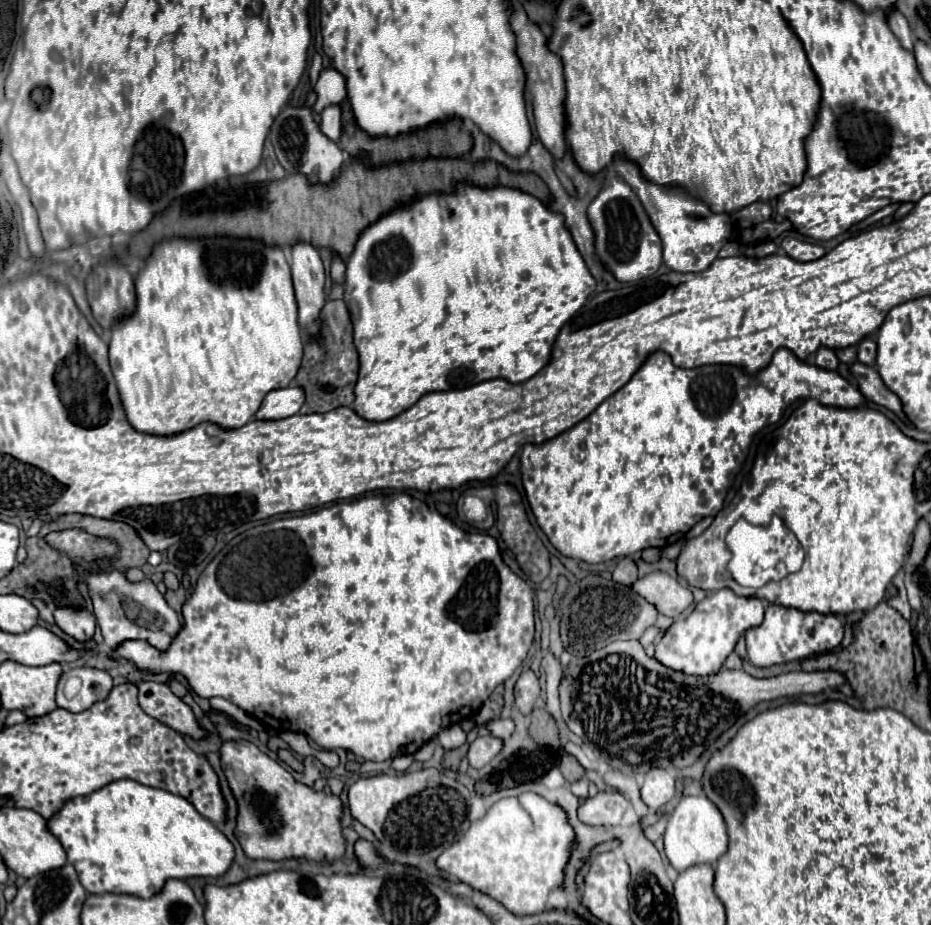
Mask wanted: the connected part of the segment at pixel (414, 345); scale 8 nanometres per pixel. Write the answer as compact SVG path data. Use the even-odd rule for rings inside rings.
M457 185L457 193L433 193L417 199L411 205L399 207L389 215L383 215L377 223L369 225L355 245L347 261L345 275L345 305L349 307L353 321L353 337L359 353L359 379L355 385L355 401L353 409L359 417L367 421L387 421L409 407L413 407L423 395L433 391L449 391L449 389L465 389L475 383L487 379L505 379L509 383L523 383L531 379L537 371L541 371L551 355L553 341L563 327L587 301L587 297L595 291L595 279L589 273L581 253L577 251L569 231L563 227L563 215L547 209L539 199L509 187L495 189L479 189L471 185ZM379 271L403 271L391 279L379 281Z

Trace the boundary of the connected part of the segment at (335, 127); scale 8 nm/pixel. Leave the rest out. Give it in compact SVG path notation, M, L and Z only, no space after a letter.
M329 105L323 109L319 129L331 141L339 141L339 135L341 135L341 109L339 109L339 105Z

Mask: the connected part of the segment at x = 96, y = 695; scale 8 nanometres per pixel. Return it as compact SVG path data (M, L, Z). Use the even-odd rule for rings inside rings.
M93 667L69 669L67 673L63 673L63 677L61 677L59 685L57 685L57 707L67 709L67 711L73 711L73 713L85 711L95 701L105 699L109 695L111 687L113 687L113 681L111 681L111 675L107 671L93 669ZM71 675L77 675L83 681L83 685L81 685L79 693L73 699L67 699L65 693L63 693L63 685L65 685L67 677L71 677Z

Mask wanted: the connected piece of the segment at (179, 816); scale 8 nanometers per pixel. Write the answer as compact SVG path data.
M131 779L113 781L91 795L67 801L47 825L67 851L67 861L77 869L83 887L95 895L107 891L149 899L161 893L167 879L221 877L235 859L231 841L209 819L199 815L187 799Z

